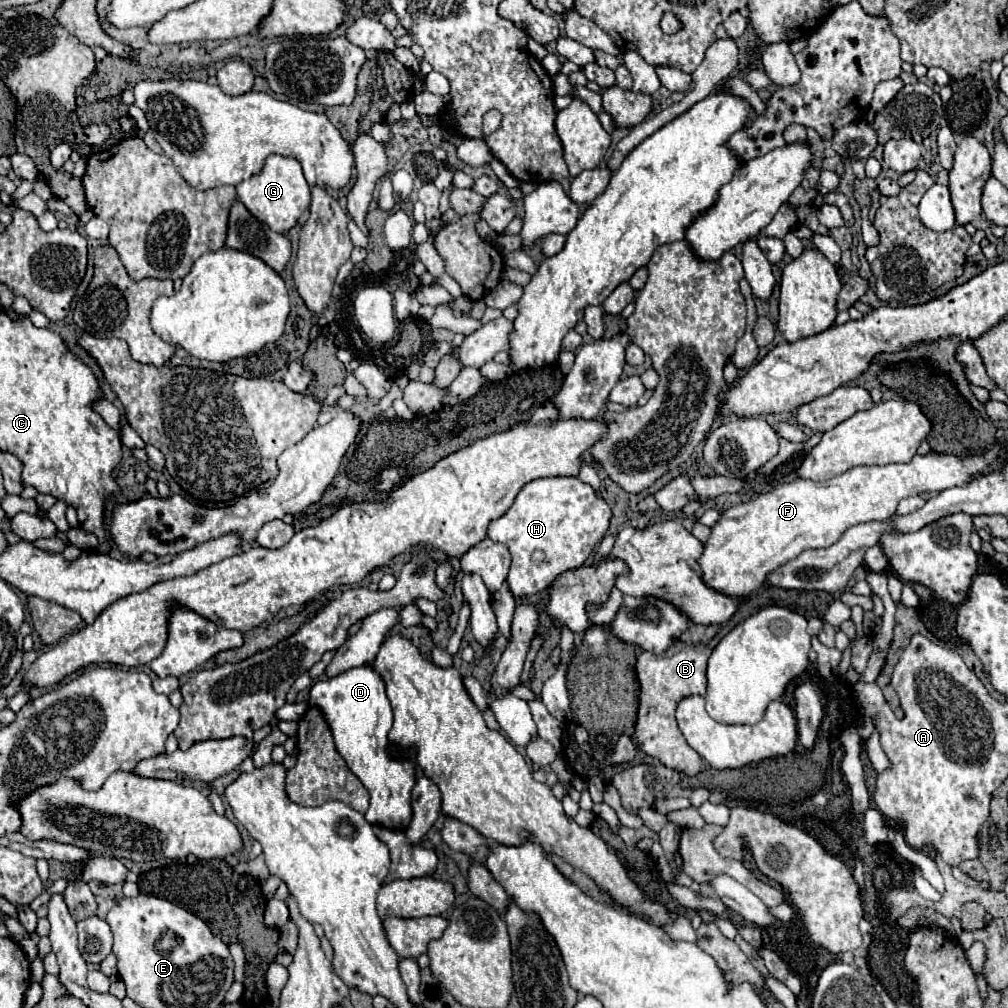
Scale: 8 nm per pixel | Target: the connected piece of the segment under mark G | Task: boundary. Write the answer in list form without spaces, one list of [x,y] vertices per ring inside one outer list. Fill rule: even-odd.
[[[272,154],[266,158],[264,168],[252,178],[240,182],[236,186],[238,200],[264,224],[268,224],[274,232],[288,232],[302,212],[310,206],[310,186],[302,174],[300,162],[294,158]]]

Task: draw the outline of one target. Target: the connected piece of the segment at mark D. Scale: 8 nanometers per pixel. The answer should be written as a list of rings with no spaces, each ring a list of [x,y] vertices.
[[[360,666],[336,678],[320,680],[310,690],[310,706],[322,712],[332,730],[338,754],[370,792],[370,808],[364,814],[366,820],[390,830],[406,828],[412,818],[410,790],[416,782],[416,766],[412,756],[406,754],[402,758],[392,758],[388,752],[392,712],[382,678],[370,666]]]

